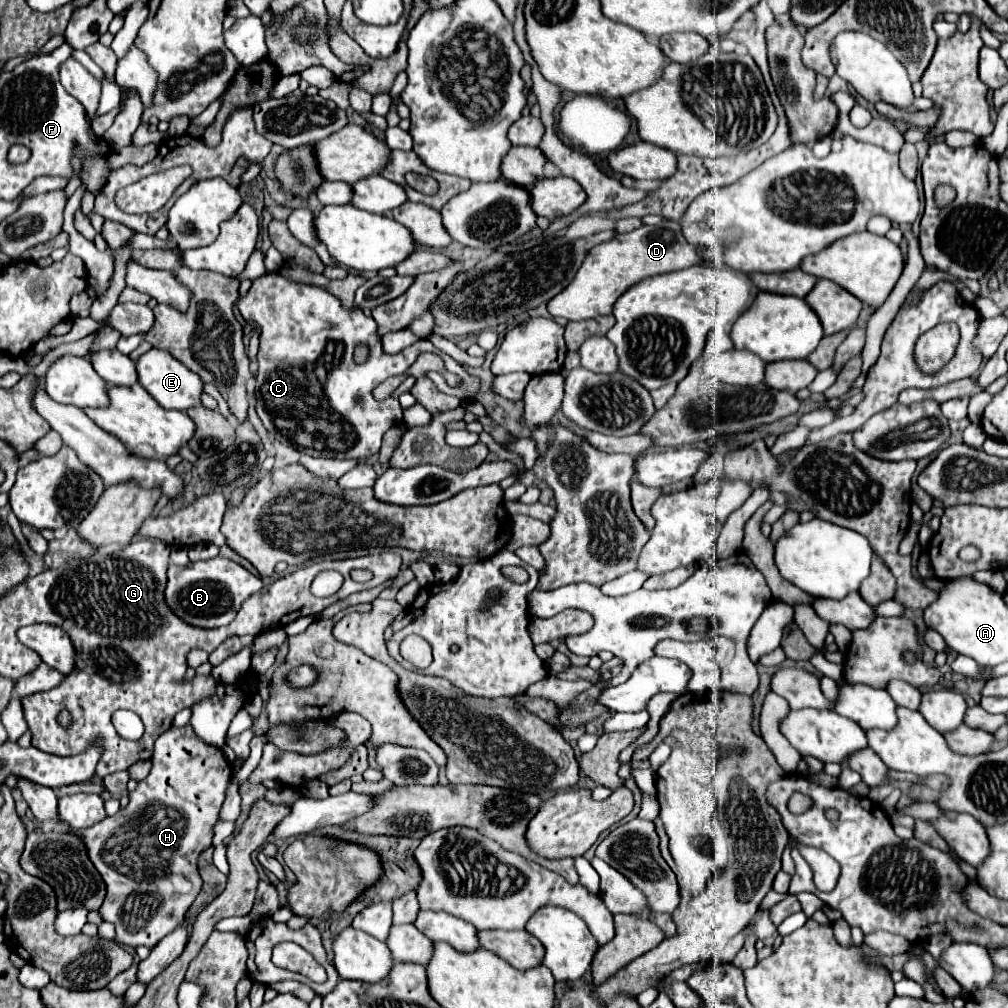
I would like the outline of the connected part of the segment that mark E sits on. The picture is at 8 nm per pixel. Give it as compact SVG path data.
M150 349L144 353L138 363L138 381L140 385L166 409L176 409L176 411L188 411L190 407L202 405L200 397L204 393L204 383L194 371L190 371L182 361L174 359L170 353L160 351L160 349Z

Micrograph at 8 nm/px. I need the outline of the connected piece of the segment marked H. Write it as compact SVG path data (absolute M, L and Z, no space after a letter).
M190 725L186 727L172 727L168 729L166 733L162 733L158 739L156 739L156 747L154 747L154 755L152 755L152 771L150 775L138 783L136 791L130 793L130 803L128 807L120 809L114 817L106 817L104 821L96 823L94 827L88 827L84 831L74 831L78 833L84 841L86 841L86 847L88 847L88 855L92 859L92 863L96 865L96 869L102 873L102 879L106 881L106 887L108 887L108 893L106 893L106 899L102 903L102 909L100 909L100 915L104 921L110 921L116 925L116 939L126 945L126 947L138 947L138 945L144 945L144 947L154 947L160 939L164 939L168 935L168 931L174 931L174 927L178 927L178 923L184 921L188 909L192 907L192 903L196 901L198 893L202 891L202 877L200 877L200 871L198 871L198 857L208 849L212 847L212 839L214 839L214 825L218 821L218 813L220 813L220 807L226 799L226 789L230 785L230 777L232 777L232 765L230 761L224 757L222 749L220 747L214 747L214 745L208 745L204 743L202 739L198 739L194 735L194 729Z

